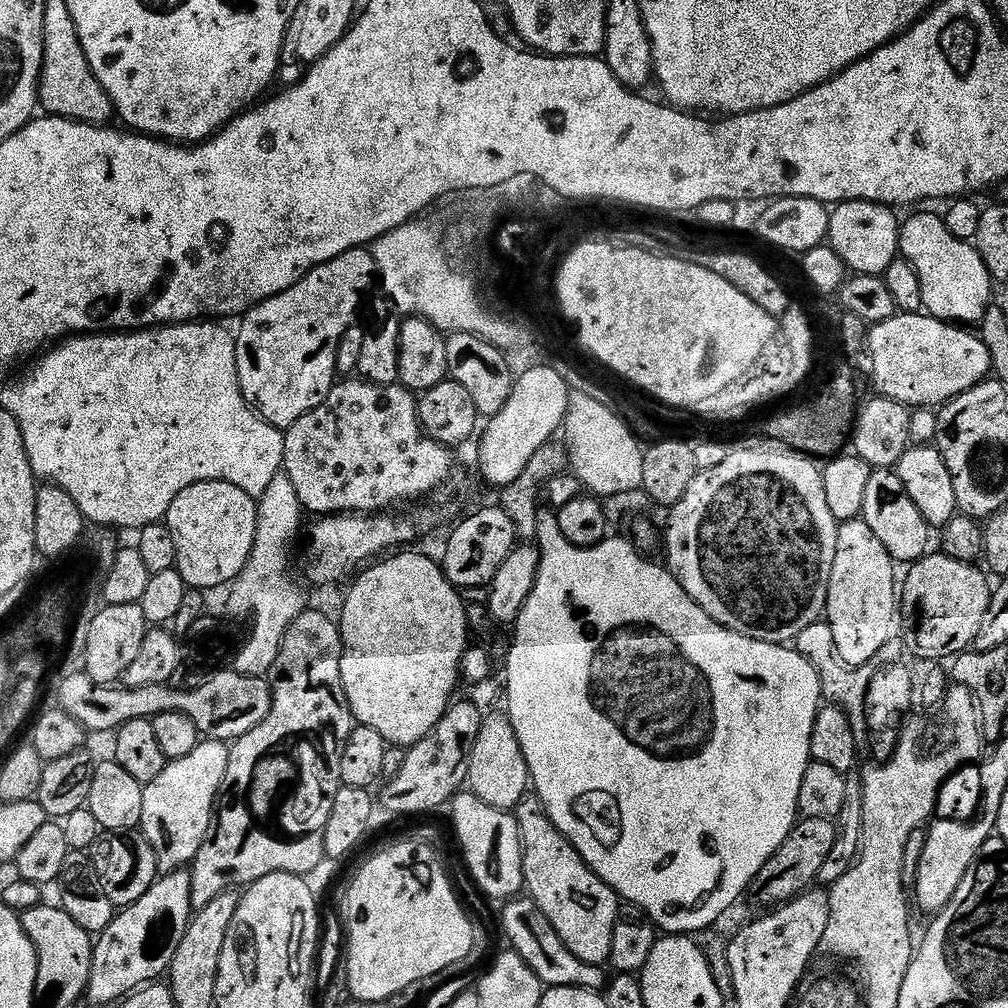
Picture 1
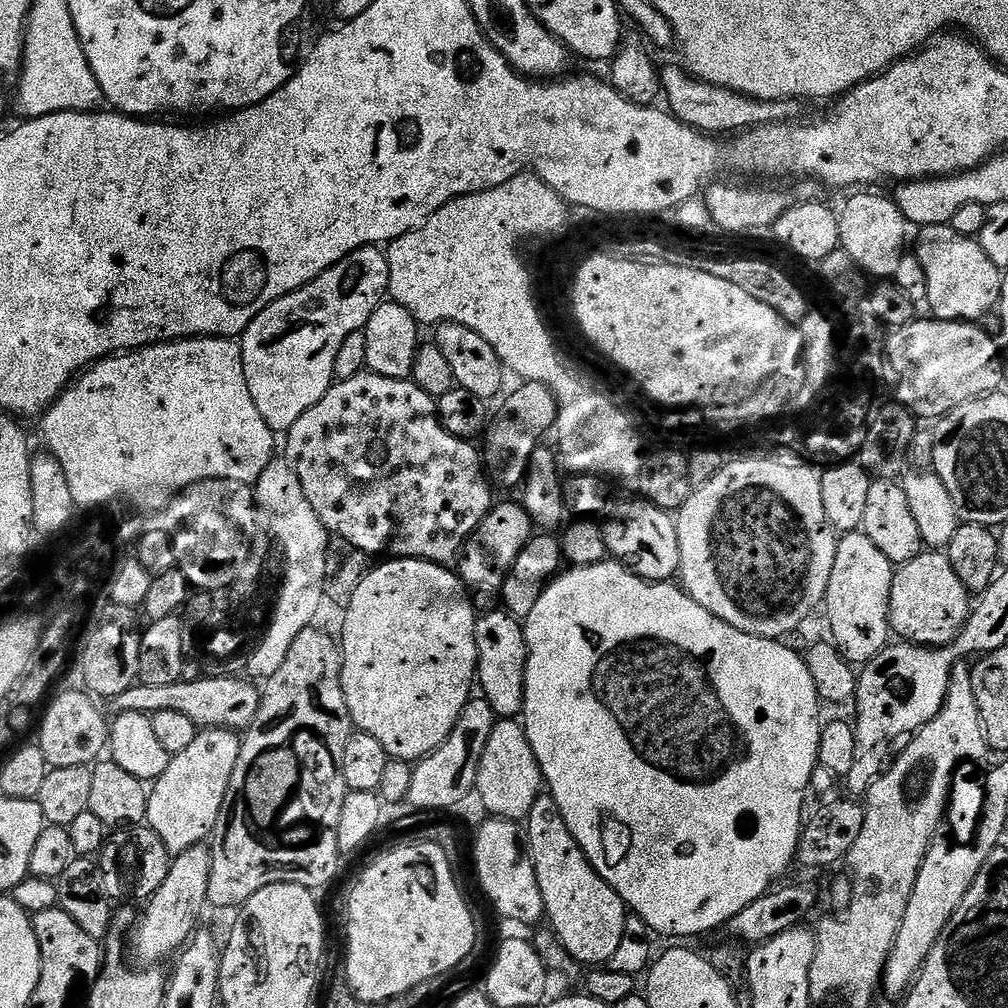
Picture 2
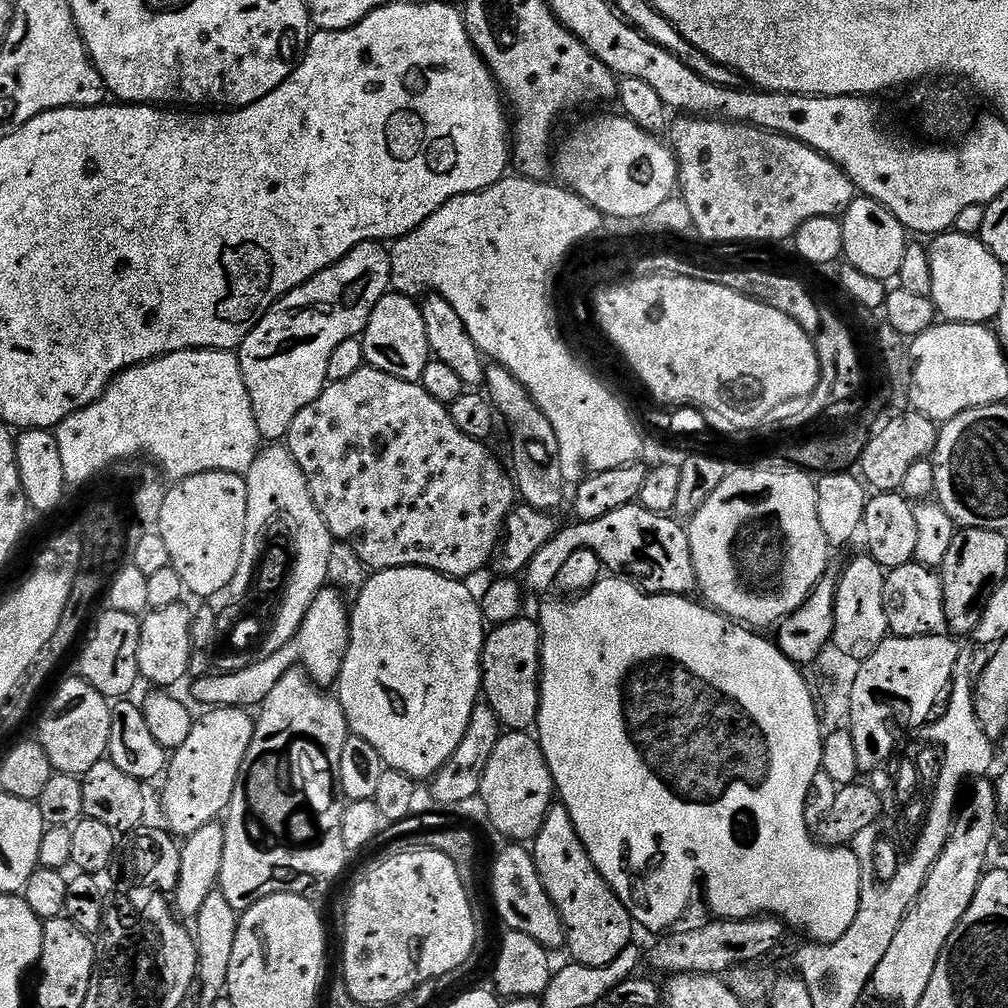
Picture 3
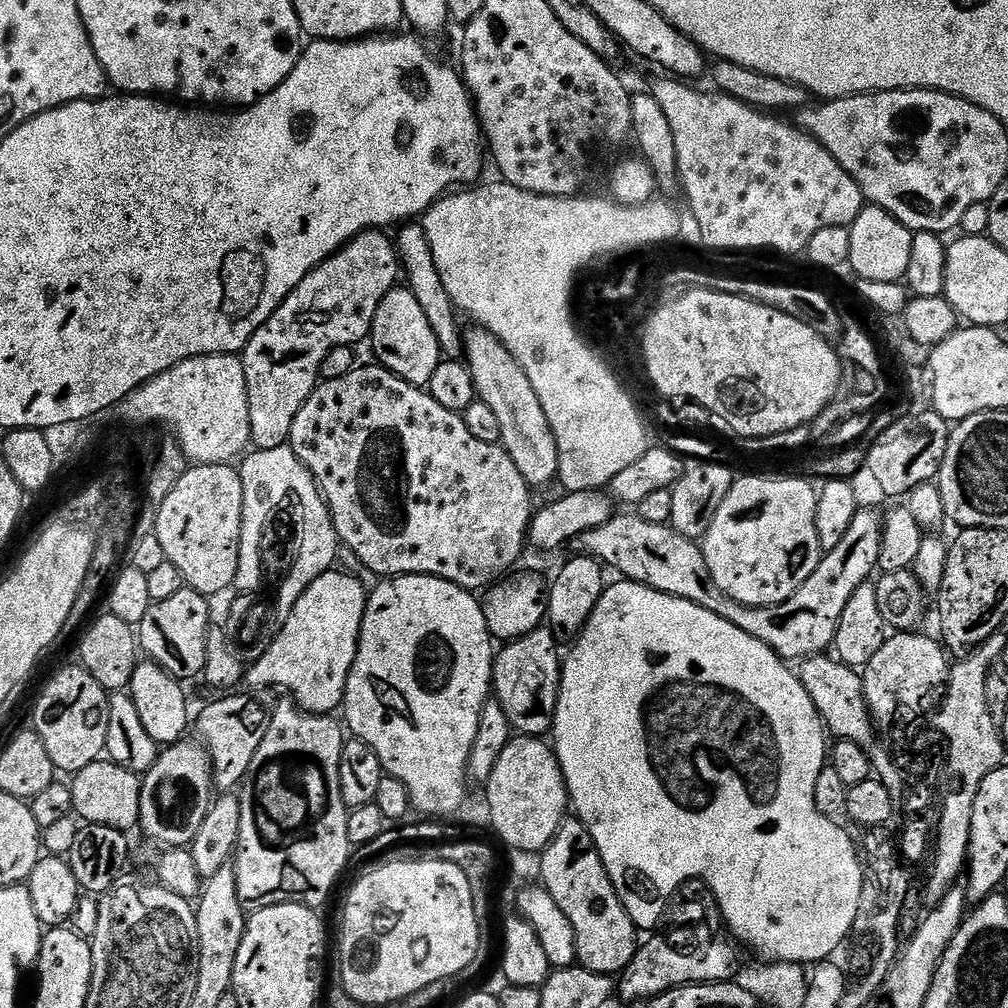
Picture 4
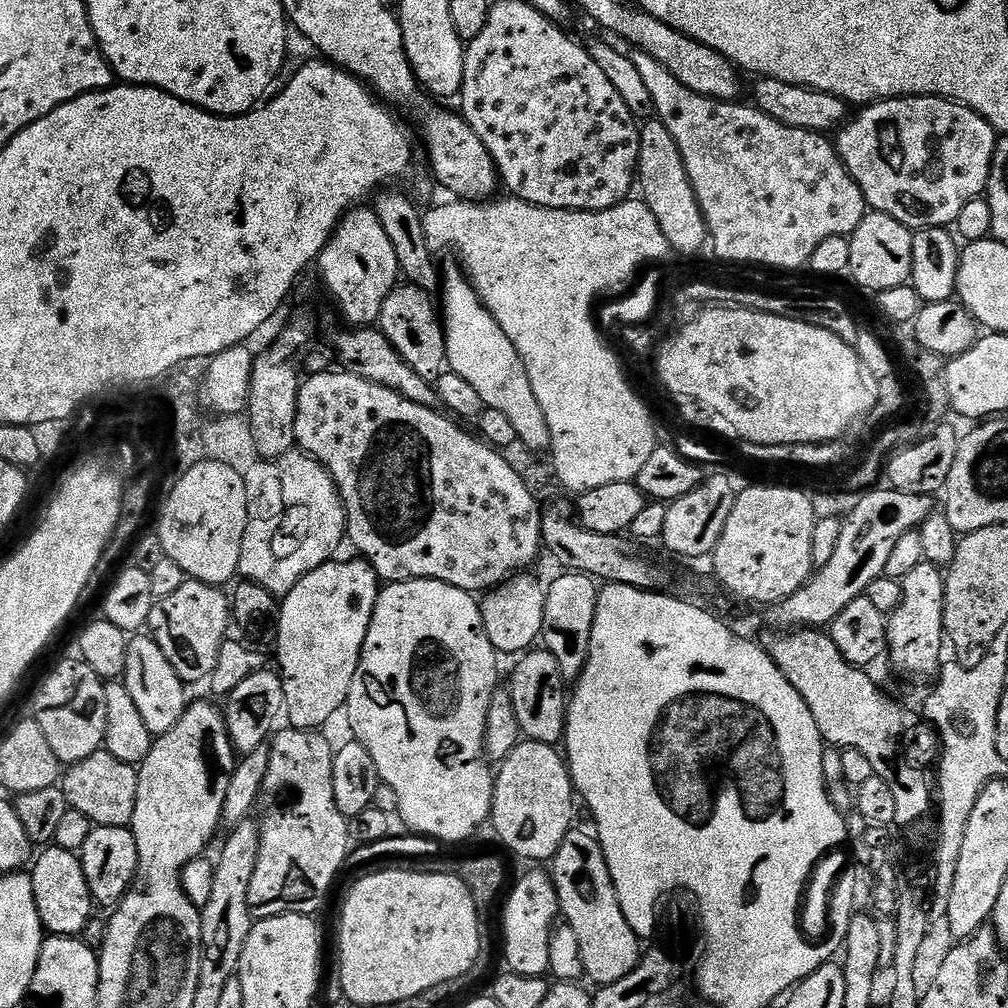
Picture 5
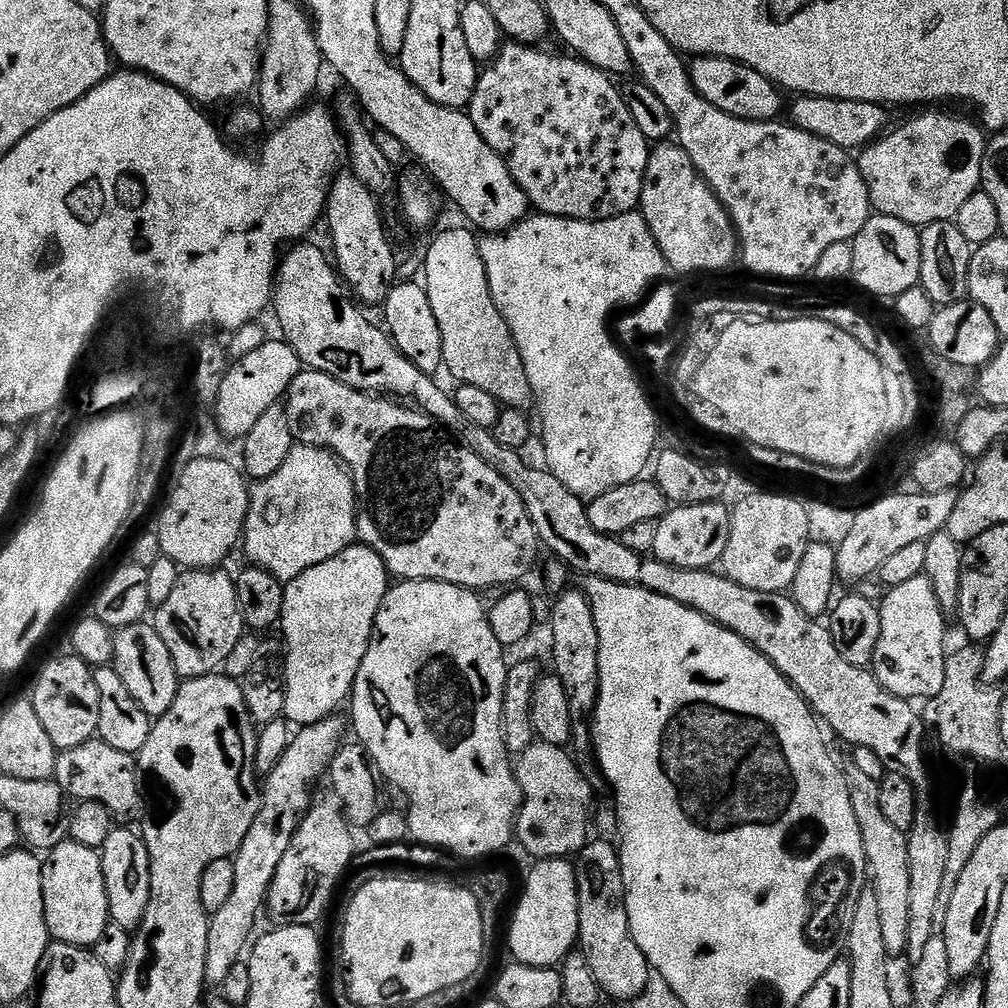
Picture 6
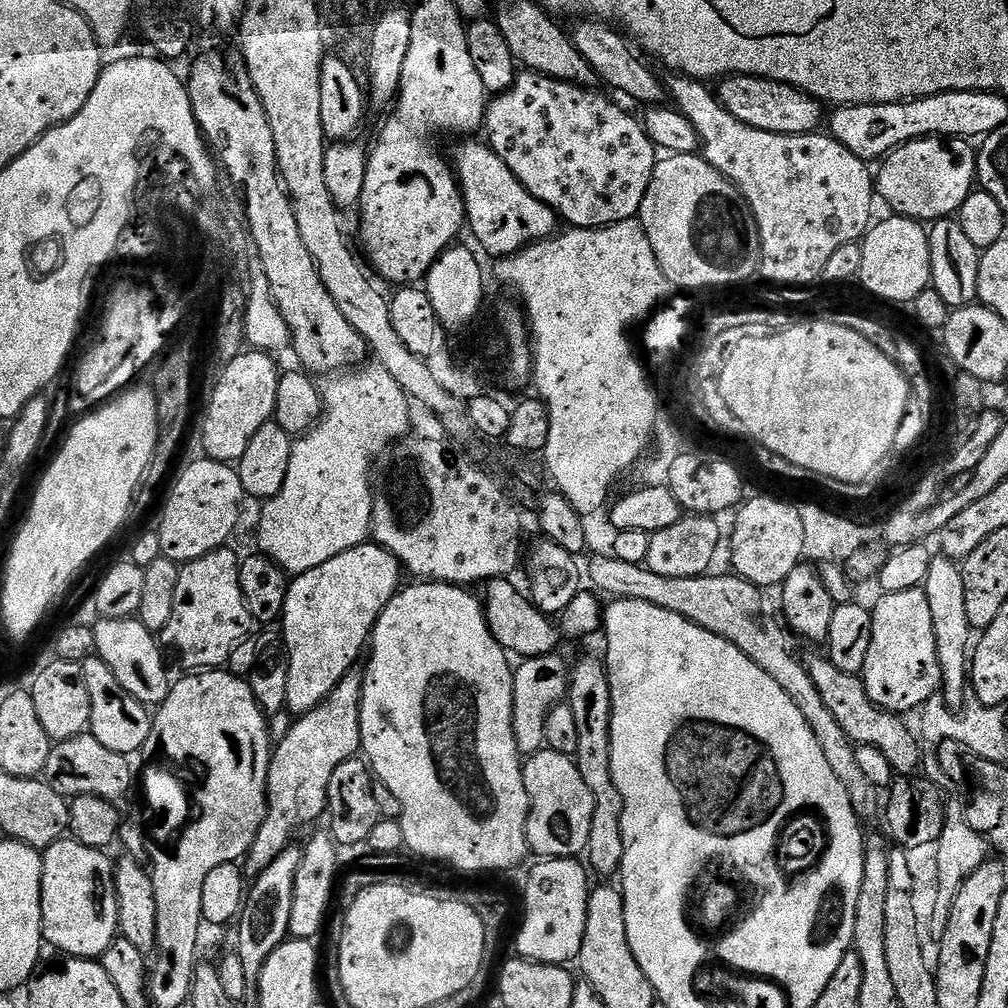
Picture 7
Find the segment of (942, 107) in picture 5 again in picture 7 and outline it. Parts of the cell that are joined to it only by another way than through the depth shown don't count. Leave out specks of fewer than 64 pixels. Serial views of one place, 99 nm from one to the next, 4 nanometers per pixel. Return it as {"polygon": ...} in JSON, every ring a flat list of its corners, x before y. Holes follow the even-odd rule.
{"polygon":[[927,136,924,140,912,140,901,148,895,148,884,157,879,165,880,173,874,176,874,188,886,203,892,207,891,211,898,216,907,216,917,222,935,222,959,213,962,202,974,191,976,179,977,149,967,140,955,138,941,138]]}

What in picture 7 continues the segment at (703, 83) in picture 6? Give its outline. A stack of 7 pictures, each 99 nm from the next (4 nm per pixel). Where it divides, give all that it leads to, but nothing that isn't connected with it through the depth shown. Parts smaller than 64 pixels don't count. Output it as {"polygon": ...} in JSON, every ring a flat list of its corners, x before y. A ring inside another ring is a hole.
{"polygon":[[725,76,719,84,718,99,723,108,738,118,738,122,754,126,754,130,787,136,807,136,815,133,819,124,821,127,826,116,821,101,808,96,801,88,777,80,767,80,761,76]]}

